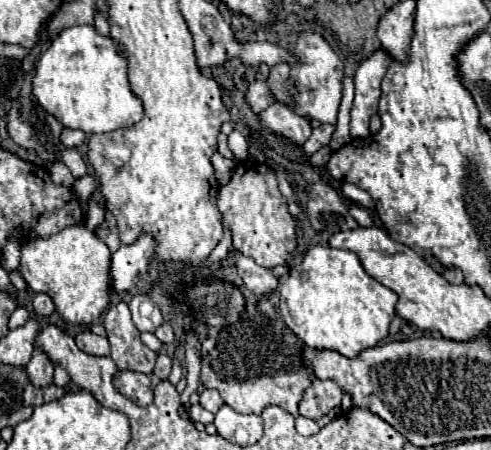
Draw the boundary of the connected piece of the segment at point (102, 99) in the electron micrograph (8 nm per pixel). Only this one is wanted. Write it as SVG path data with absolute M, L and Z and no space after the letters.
M69 27L39 55L31 83L33 95L61 125L81 129L87 135L133 125L143 117L143 105L127 85L125 63L125 55L117 51L109 37L101 37L95 27Z

